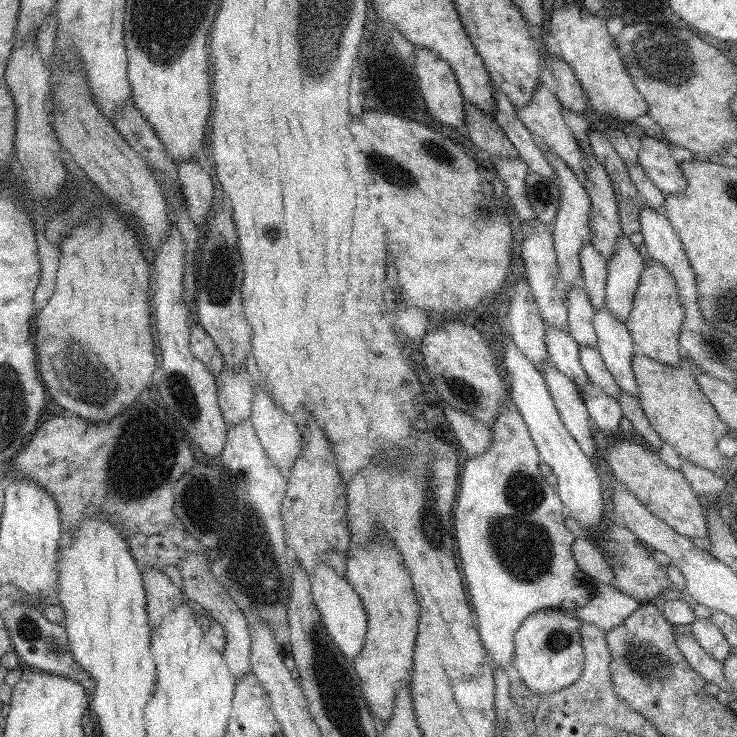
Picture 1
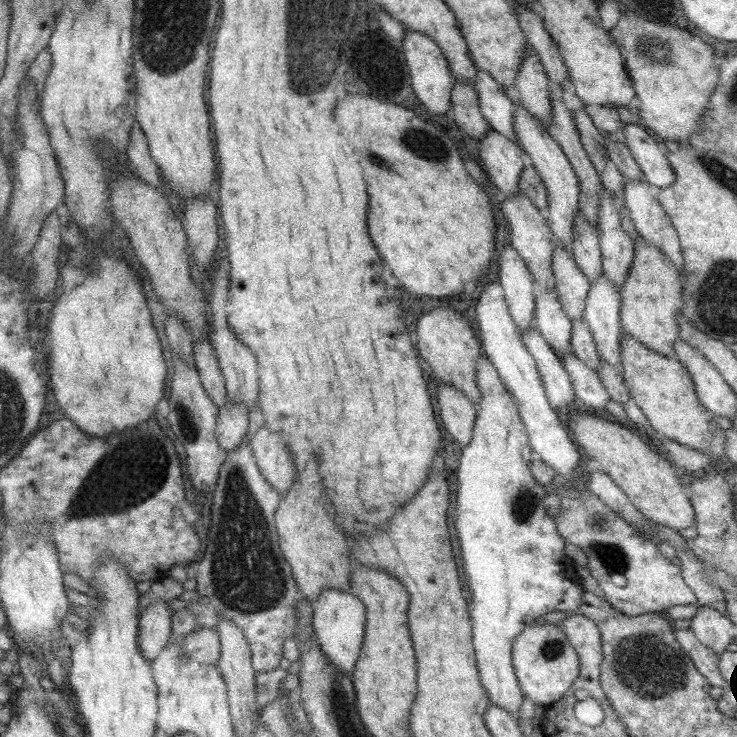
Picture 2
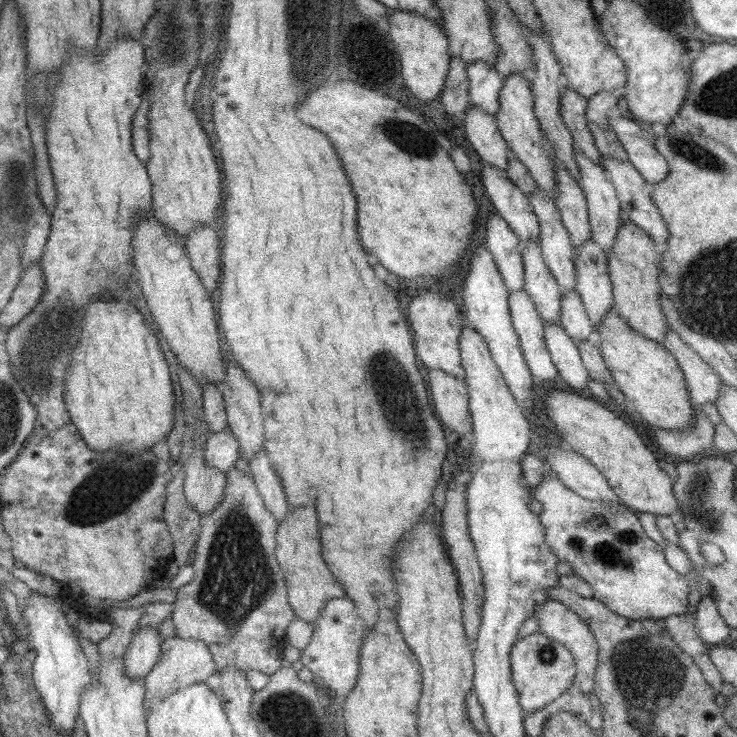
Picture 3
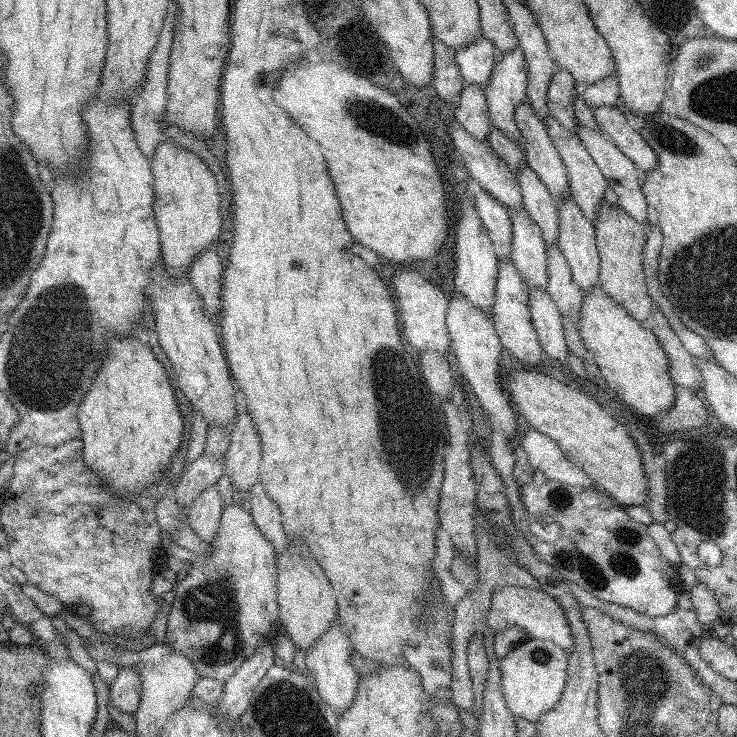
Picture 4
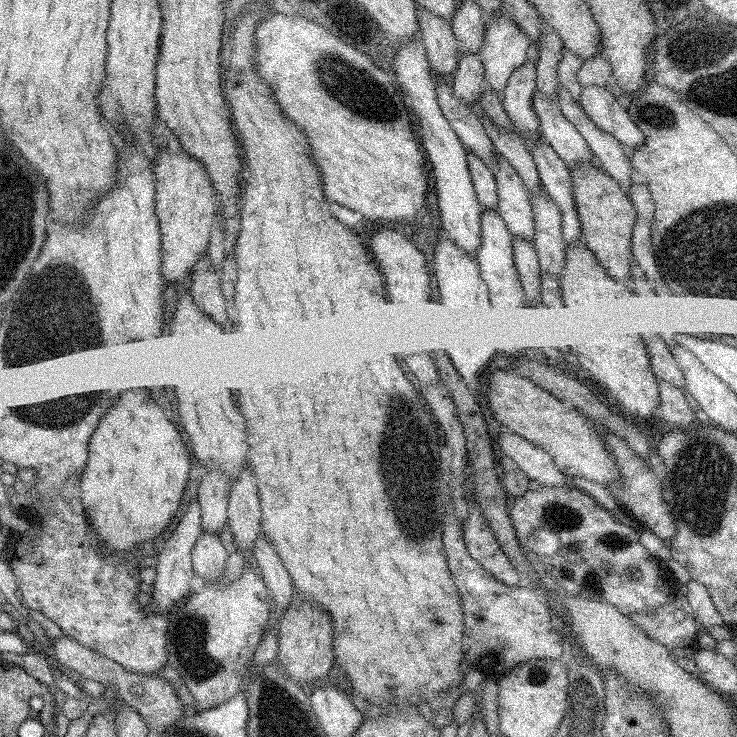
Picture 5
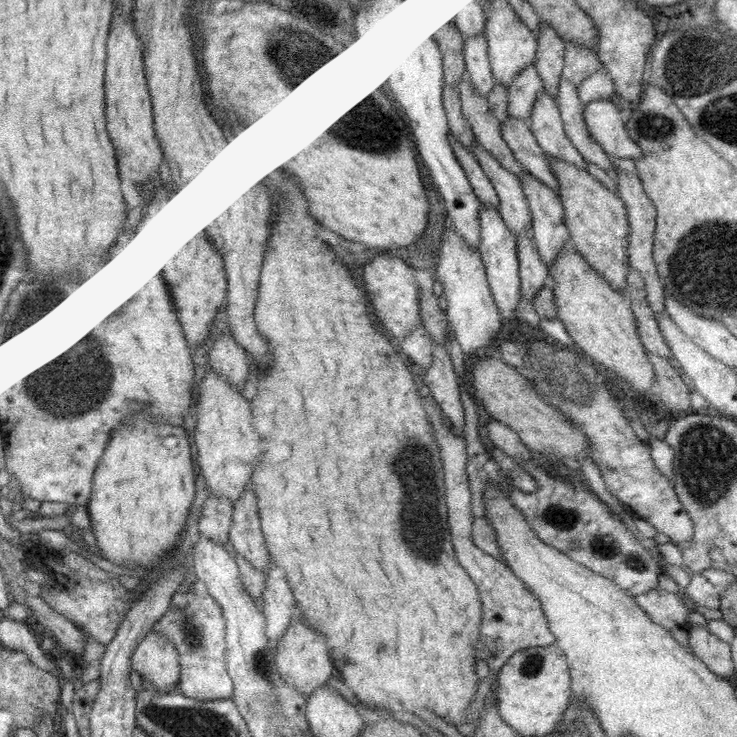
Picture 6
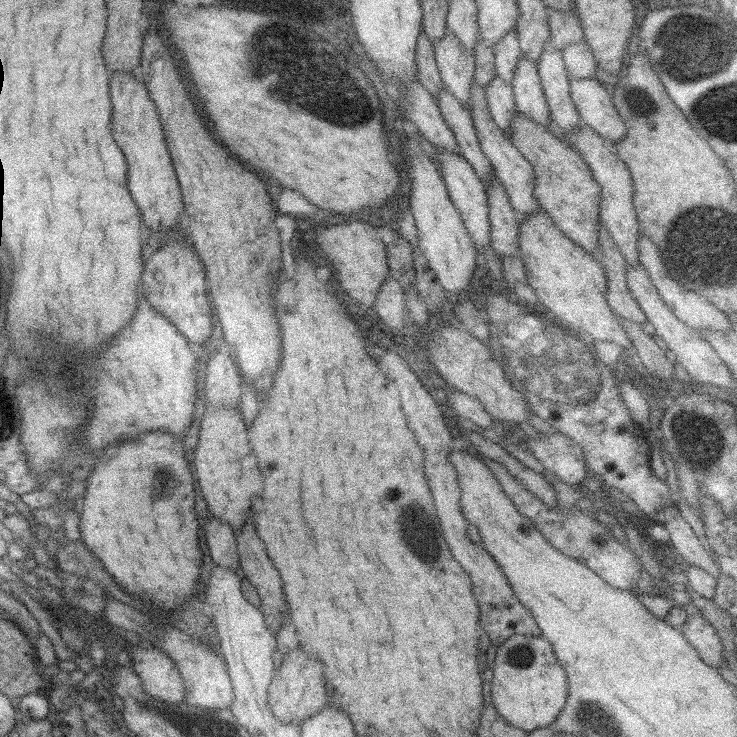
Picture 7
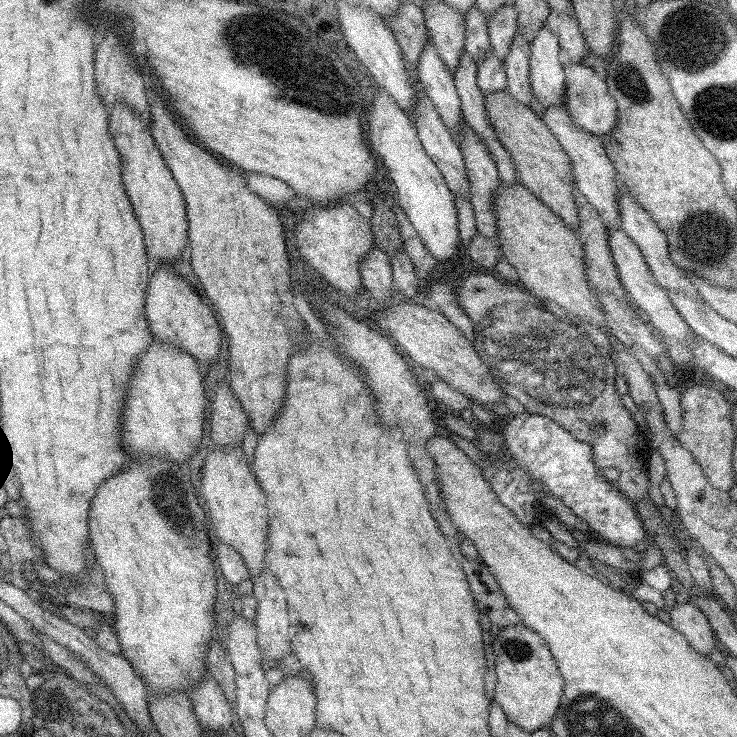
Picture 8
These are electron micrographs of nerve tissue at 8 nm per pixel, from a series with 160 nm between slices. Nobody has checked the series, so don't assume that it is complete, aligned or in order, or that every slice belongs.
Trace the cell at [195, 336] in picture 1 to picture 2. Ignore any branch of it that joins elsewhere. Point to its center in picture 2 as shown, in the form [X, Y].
[208, 369]

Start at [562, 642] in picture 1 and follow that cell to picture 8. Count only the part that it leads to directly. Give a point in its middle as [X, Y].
[528, 686]

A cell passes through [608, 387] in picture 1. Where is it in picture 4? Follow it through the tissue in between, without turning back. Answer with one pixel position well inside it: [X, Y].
[567, 297]

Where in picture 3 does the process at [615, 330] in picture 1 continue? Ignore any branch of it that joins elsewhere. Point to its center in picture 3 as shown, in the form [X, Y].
[591, 277]

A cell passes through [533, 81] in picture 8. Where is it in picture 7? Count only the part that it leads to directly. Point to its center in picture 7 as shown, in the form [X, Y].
[552, 70]

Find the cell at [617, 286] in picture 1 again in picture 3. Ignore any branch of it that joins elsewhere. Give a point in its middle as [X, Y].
[603, 205]

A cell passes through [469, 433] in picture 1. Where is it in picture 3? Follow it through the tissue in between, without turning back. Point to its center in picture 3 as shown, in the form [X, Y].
[449, 396]

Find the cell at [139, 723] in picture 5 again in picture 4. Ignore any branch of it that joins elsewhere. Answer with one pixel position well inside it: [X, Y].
[125, 690]

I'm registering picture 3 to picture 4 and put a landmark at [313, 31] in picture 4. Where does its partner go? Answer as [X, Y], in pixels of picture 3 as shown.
[313, 31]

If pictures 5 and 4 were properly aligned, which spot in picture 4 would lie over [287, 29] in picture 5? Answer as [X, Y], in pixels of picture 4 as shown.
[289, 53]

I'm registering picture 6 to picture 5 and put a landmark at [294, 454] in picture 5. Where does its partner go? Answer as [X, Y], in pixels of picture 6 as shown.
[299, 440]

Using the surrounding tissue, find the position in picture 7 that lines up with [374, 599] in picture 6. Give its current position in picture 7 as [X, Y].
[371, 595]

